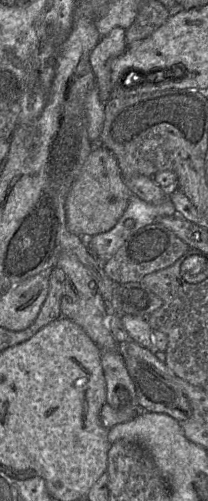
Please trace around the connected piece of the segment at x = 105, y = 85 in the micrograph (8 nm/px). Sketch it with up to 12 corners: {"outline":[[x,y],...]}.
{"outline":[[126,29],[101,37],[90,55],[100,100],[111,99],[111,64],[127,48]]}

